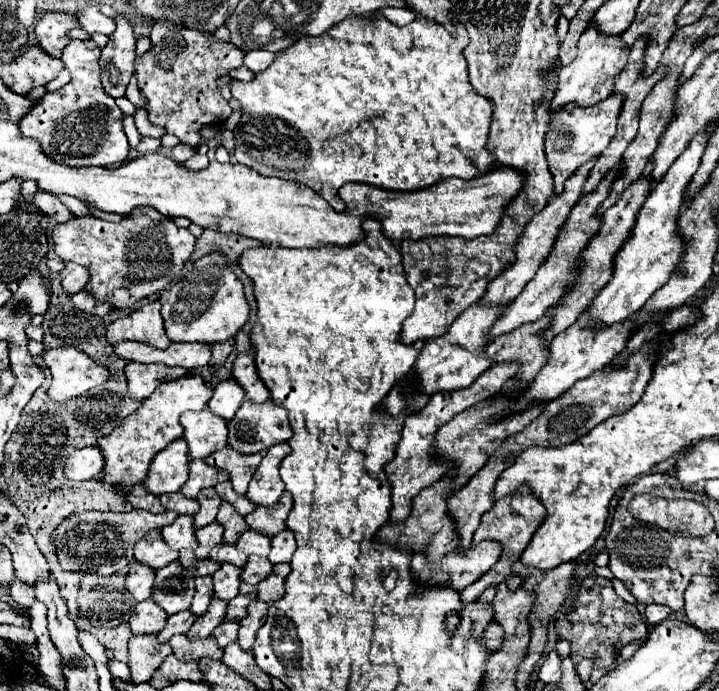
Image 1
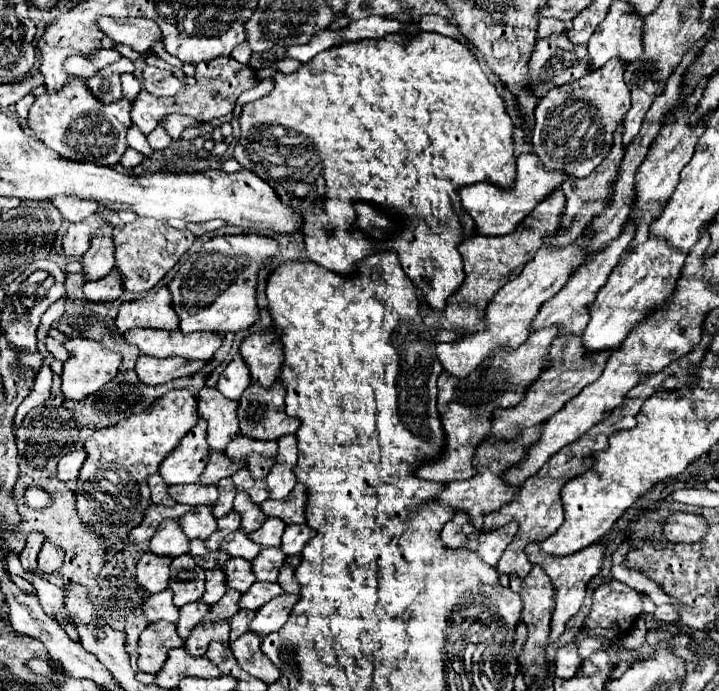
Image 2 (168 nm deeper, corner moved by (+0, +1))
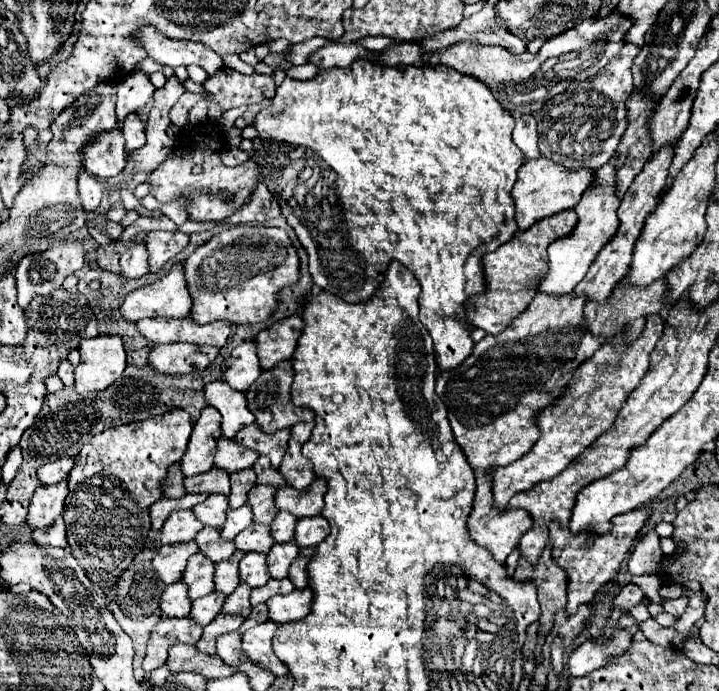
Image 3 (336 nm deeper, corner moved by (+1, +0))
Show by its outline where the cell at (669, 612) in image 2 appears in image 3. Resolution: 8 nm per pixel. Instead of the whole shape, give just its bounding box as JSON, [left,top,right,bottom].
[664,598,688,616]

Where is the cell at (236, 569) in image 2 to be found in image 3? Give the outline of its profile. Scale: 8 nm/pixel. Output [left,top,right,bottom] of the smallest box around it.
[240,552,270,588]

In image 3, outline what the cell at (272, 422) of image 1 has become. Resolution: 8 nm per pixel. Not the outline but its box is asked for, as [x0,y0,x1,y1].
[246,360,314,432]

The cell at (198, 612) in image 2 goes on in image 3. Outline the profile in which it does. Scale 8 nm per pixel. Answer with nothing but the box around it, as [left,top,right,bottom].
[190,590,226,626]

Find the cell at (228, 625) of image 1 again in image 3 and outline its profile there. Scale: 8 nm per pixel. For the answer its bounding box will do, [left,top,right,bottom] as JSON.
[240,604,268,634]

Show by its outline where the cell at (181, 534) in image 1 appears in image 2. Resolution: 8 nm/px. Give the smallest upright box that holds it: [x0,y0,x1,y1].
[179,505,217,541]

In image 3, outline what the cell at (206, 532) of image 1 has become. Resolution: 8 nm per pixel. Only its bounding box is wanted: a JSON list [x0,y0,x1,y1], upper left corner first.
[222,504,254,540]

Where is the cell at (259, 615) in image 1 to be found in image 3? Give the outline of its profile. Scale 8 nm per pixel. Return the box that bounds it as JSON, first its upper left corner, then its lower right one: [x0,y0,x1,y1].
[266,588,314,624]

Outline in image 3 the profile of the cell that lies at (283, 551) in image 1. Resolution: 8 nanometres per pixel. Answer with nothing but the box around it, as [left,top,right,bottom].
[294,516,330,548]

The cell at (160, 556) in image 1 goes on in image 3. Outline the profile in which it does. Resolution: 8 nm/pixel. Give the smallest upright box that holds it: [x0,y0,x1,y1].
[162,510,202,544]

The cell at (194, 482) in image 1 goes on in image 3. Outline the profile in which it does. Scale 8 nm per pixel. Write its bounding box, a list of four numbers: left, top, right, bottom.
[216,438,258,472]

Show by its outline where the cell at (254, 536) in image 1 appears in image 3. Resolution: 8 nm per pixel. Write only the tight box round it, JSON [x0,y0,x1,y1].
[272,512,298,542]

